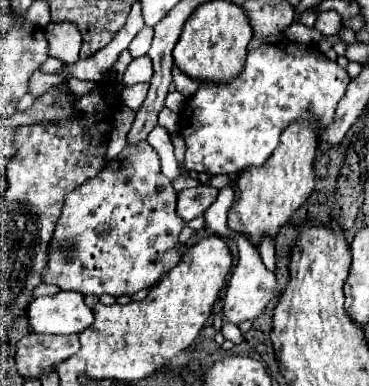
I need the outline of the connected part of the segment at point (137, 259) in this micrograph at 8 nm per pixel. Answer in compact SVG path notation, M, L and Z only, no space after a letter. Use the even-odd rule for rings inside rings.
M144 141L126 145L124 151L112 159L100 175L88 179L66 195L62 215L56 223L54 237L50 241L48 265L44 269L44 283L54 283L64 291L78 291L82 295L134 295L144 287L152 287L160 275L160 255L178 243L178 235L186 223L176 215L176 189L172 181L162 175L160 159L154 147Z

